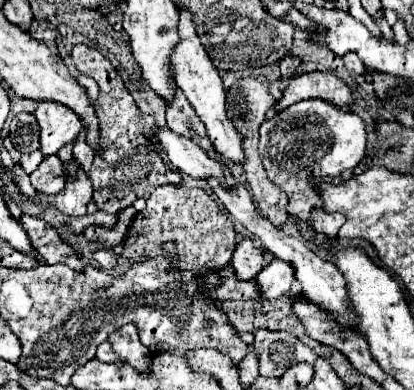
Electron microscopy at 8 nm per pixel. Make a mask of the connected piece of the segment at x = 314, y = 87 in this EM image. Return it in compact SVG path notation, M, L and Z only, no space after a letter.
M313 71L313 73L303 73L289 81L287 89L283 91L283 97L279 99L279 109L285 109L297 101L315 99L315 97L331 101L341 109L349 109L351 103L355 101L351 87L343 79L335 77L333 73Z

